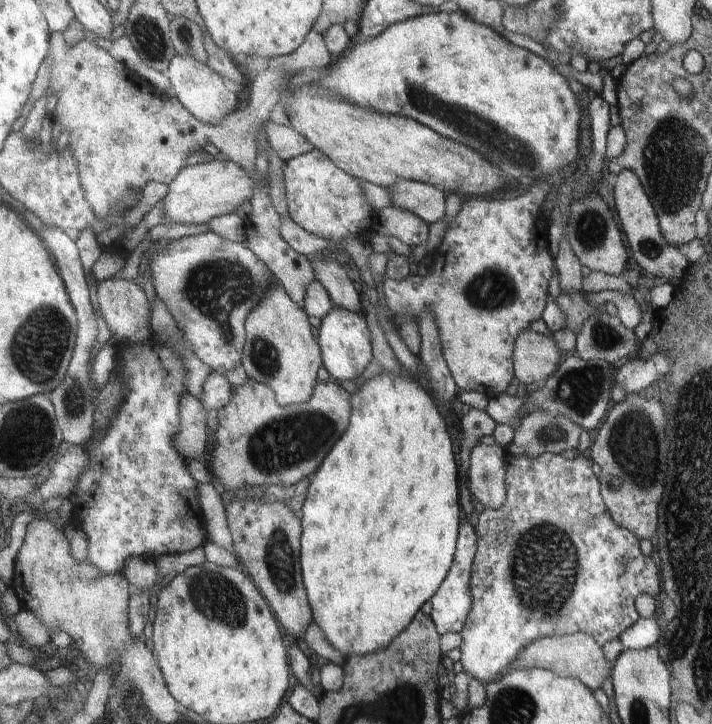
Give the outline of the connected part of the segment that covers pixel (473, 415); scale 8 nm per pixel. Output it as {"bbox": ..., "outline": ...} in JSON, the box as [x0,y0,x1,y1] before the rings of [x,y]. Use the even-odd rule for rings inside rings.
{"bbox":[460,409,495,464],"outline":[[[470,409],[461,420],[460,444],[463,464],[470,463],[470,455],[475,445],[484,436],[491,436],[495,422],[481,410]]]}

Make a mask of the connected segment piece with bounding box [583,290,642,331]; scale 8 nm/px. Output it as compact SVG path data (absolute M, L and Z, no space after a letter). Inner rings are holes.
M605 290L599 293L583 293L583 298L595 308L602 308L605 302L611 302L617 309L616 318L622 326L632 331L639 326L642 311L631 294L623 294L617 290Z

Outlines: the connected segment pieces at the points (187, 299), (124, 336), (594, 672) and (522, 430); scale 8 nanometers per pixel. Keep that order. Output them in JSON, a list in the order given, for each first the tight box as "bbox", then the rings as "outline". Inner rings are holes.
[{"bbox":[151,231,277,372],"outline":[[[208,231],[196,236],[172,240],[152,258],[151,272],[157,297],[174,317],[179,329],[184,332],[186,342],[196,356],[212,370],[226,372],[235,366],[243,366],[247,342],[247,321],[249,314],[269,296],[277,276],[273,270],[245,243],[231,242],[215,232]]]},{"bbox":[98,279,153,342],"outline":[[[109,279],[98,286],[98,303],[108,329],[119,342],[146,342],[153,339],[151,304],[143,288],[132,280]]]},{"bbox":[508,633,611,692],"outline":[[[582,633],[535,640],[529,646],[525,646],[525,650],[521,650],[520,657],[509,664],[508,670],[532,667],[549,670],[557,677],[575,678],[591,692],[601,689],[603,681],[610,675],[611,670],[611,666],[607,665],[607,660],[604,659],[597,642],[594,642],[590,635]]]},{"bbox":[504,410,582,456],"outline":[[[533,410],[519,422],[510,444],[504,449],[513,456],[538,456],[552,453],[560,455],[564,450],[575,450],[582,429],[564,418],[543,410]]]}]

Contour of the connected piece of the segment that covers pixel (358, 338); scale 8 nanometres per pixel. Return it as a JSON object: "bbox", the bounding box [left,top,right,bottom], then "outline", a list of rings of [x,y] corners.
{"bbox":[318,306,375,383],"outline":[[[335,306],[327,314],[327,318],[323,318],[319,330],[318,340],[324,359],[324,368],[330,378],[337,383],[344,380],[351,381],[353,378],[361,376],[375,360],[371,330],[365,320],[364,311],[351,312],[341,306]]]}

